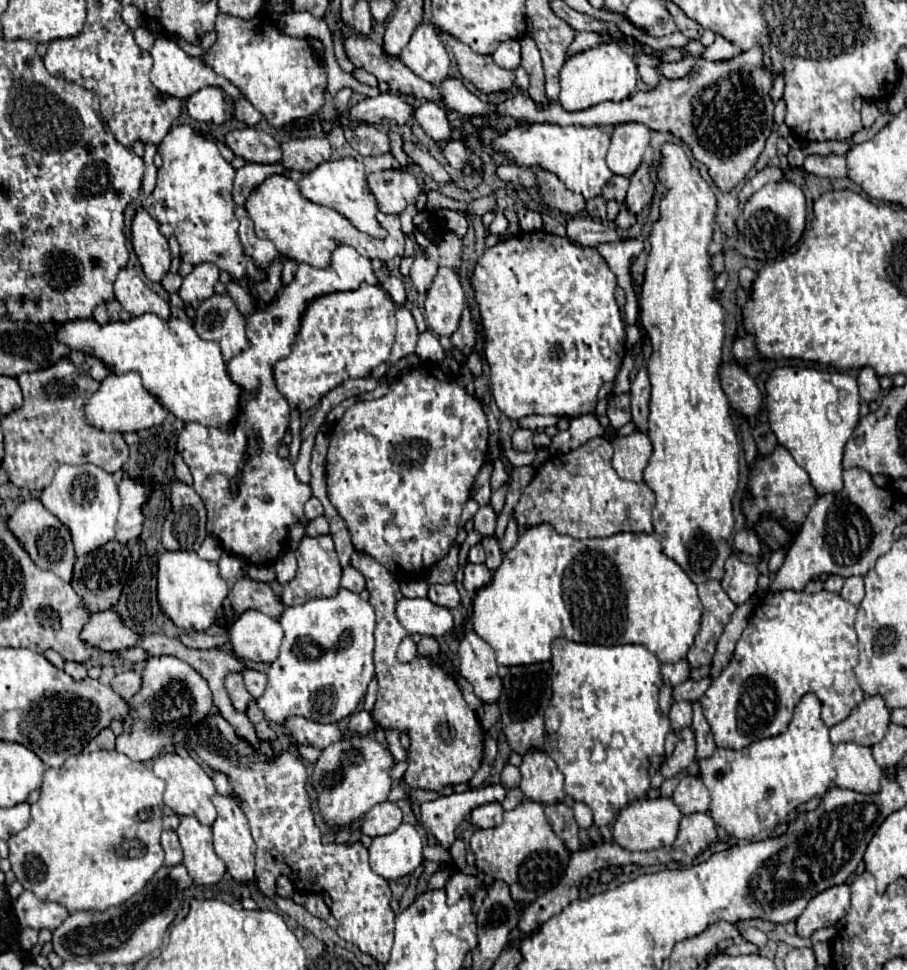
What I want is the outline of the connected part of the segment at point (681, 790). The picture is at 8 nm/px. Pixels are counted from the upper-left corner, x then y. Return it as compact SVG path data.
M684 776L678 782L672 794L672 800L676 802L676 806L684 816L690 816L690 814L708 810L710 794L698 776Z

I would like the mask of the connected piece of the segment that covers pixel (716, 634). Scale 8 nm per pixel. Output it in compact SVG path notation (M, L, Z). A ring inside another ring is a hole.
M720 582L700 584L698 596L704 606L704 612L702 612L700 632L696 634L696 640L694 640L692 648L688 650L688 662L692 668L712 662L718 638L720 638L724 626L728 624L732 612L736 610L734 602L722 590Z

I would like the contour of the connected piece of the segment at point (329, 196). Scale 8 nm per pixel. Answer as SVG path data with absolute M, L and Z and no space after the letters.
M344 158L344 160L322 162L316 170L304 174L298 184L300 184L302 196L308 198L310 202L338 210L358 230L362 230L362 232L366 232L370 236L378 236L378 238L384 238L386 236L386 230L380 228L378 222L376 222L378 204L376 204L376 198L366 190L366 172L364 172L364 166L358 160Z

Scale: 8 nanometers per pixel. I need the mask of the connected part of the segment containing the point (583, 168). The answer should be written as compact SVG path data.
M532 124L510 128L504 136L494 140L494 148L502 150L518 166L540 166L554 172L572 192L582 192L586 200L602 196L602 188L614 178L606 164L610 136L600 126L558 126L558 124Z

